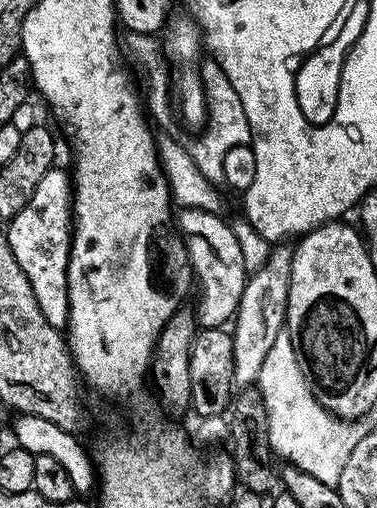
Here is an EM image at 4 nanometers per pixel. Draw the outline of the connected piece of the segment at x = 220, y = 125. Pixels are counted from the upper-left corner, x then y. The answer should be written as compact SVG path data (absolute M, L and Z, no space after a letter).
M208 58L205 59L200 69L200 78L204 86L205 99L208 102L206 125L202 136L194 143L187 145L187 150L193 158L198 170L215 186L224 184L223 159L233 146L246 145L252 141L252 131L246 119L246 112L238 94L234 91L232 80L226 78L225 72L219 63Z

